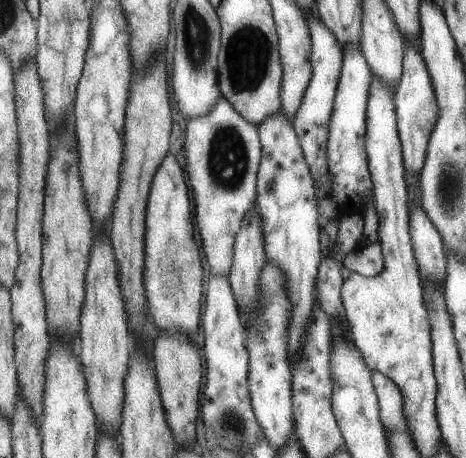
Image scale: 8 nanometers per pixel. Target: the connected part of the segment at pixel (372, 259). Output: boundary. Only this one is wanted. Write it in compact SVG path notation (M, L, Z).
M379 240L364 246L359 241L353 250L343 256L342 265L350 273L357 272L362 276L373 277L379 273L383 265Z

